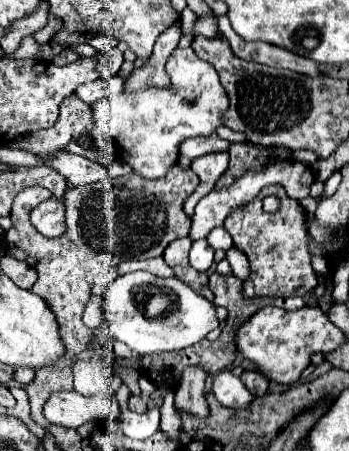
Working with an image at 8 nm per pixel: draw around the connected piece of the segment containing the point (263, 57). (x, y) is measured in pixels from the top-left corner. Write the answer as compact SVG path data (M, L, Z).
M219 17L219 31L223 33L223 37L229 41L233 53L239 57L239 59L245 59L245 61L255 61L255 63L261 63L261 65L269 65L269 67L281 67L281 69L289 69L289 71L295 71L295 73L303 73L303 75L309 75L309 77L319 77L321 75L321 69L317 63L313 63L313 59L305 59L293 51L287 51L287 49L281 49L277 45L269 45L269 43L263 43L263 41L257 41L257 43L249 43L245 39L241 39L227 17Z

